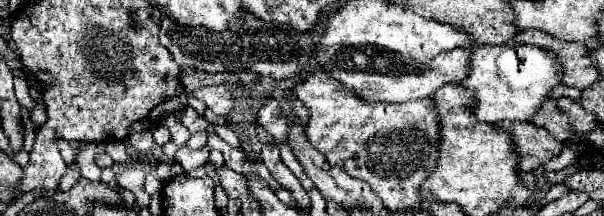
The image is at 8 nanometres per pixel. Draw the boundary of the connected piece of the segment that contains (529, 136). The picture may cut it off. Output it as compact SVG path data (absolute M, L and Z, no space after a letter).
M494 123L494 127L510 131L514 139L514 149L518 153L516 167L520 171L534 171L544 161L552 159L562 151L562 141L556 141L546 129L534 127L530 123Z

